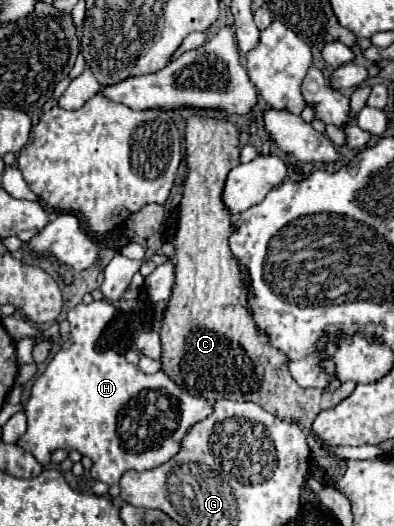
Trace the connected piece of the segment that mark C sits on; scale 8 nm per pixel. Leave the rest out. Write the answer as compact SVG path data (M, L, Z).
M191 117L185 133L187 145L187 181L183 187L177 251L175 251L175 287L161 323L161 371L167 373L183 391L207 401L233 399L253 401L271 415L297 423L309 437L313 459L327 469L329 481L339 479L343 459L333 459L311 435L311 423L319 411L331 409L351 395L355 383L347 381L337 391L303 389L289 375L289 359L275 351L263 333L255 327L247 311L247 293L241 287L243 273L229 249L231 215L223 207L223 179L231 167L239 165L239 131L233 123Z

